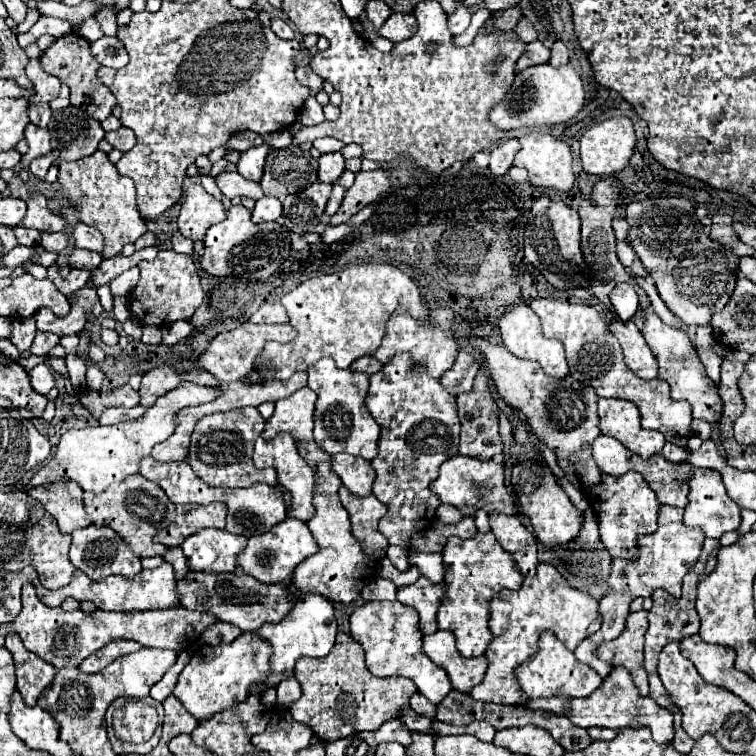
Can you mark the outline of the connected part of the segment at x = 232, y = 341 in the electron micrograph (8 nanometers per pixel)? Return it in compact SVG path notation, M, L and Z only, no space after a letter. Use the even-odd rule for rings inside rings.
M243 323L233 331L227 333L219 333L209 347L201 353L199 357L199 367L213 373L219 381L231 383L241 379L245 373L249 373L255 365L255 359L259 357L259 353L263 351L267 341L281 341L287 343L295 337L295 329L291 325L253 325L253 323Z

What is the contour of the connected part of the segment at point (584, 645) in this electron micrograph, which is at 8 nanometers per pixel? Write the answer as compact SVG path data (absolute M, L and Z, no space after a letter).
M661 505L659 509L659 529L651 535L639 535L637 539L637 557L633 561L627 559L611 559L611 575L607 579L607 593L599 599L599 613L603 615L603 625L597 633L589 635L587 639L581 641L581 645L575 649L575 657L589 667L593 667L603 679L613 671L613 665L601 661L595 651L599 643L615 639L629 615L629 603L635 597L649 597L655 589L665 589L673 597L681 595L681 581L683 577L693 569L695 561L701 555L705 535L699 529L687 529L683 525L683 509L671 507L671 505Z

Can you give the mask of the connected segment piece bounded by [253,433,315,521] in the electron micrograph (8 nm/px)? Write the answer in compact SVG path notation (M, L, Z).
M279 433L275 439L267 441L263 435L257 437L255 441L255 453L253 453L253 463L257 469L265 469L265 467L273 467L277 471L277 481L281 487L285 487L291 493L291 507L289 507L289 517L295 519L309 519L315 509L311 503L311 495L313 495L313 487L315 487L315 471L303 461L303 457L297 453L295 447L295 439L289 433Z

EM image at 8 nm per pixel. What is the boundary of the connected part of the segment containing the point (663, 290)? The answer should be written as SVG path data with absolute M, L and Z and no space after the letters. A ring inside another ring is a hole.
M649 197L633 201L625 207L625 221L629 223L627 243L639 255L643 267L653 277L657 291L665 305L687 325L707 325L715 311L721 311L737 283L737 257L731 249L709 239L705 227L695 219L695 207L685 197Z

